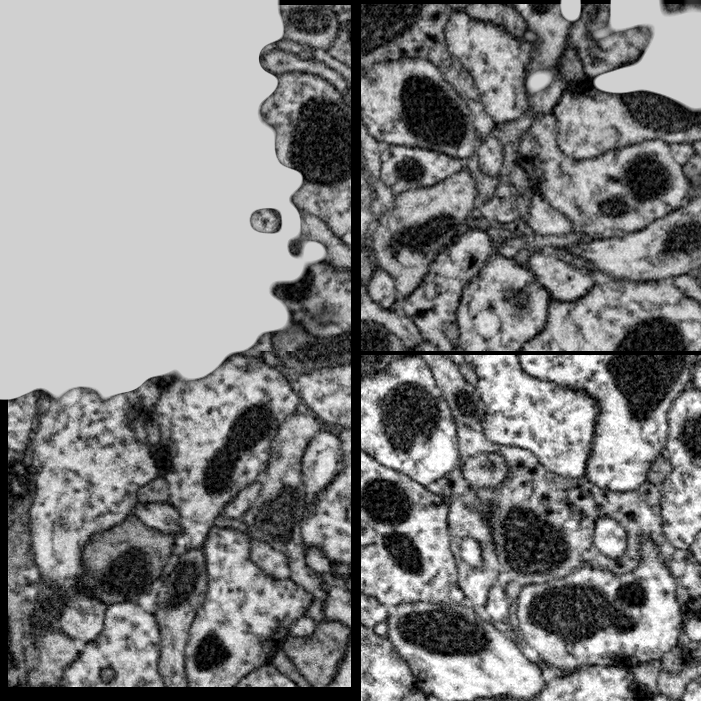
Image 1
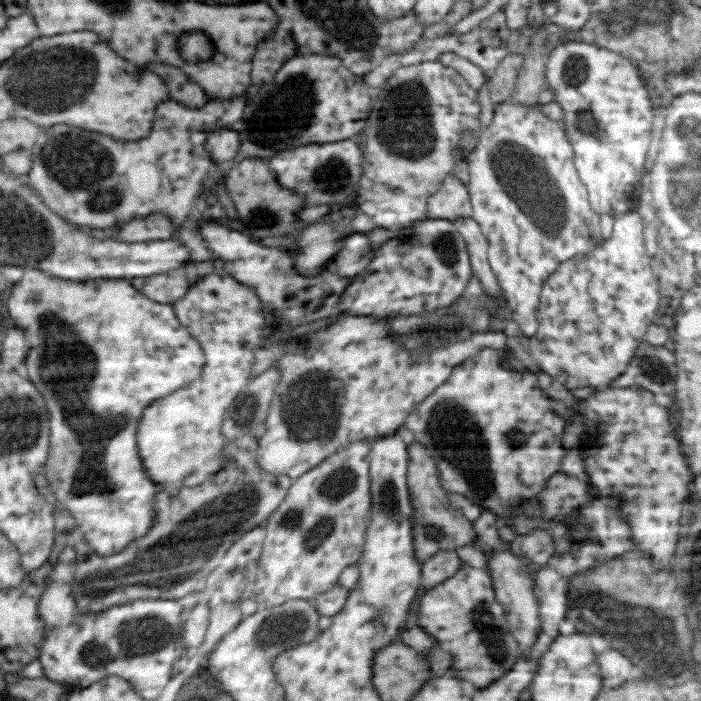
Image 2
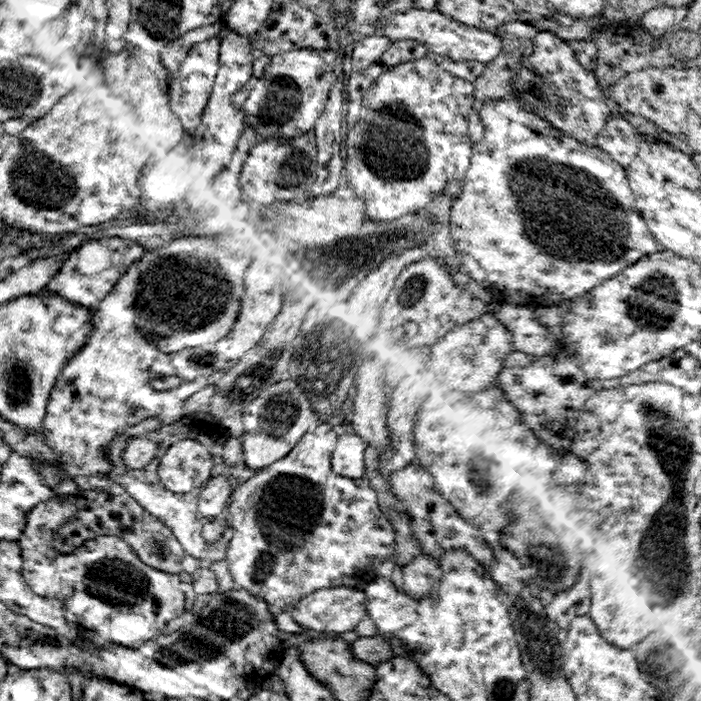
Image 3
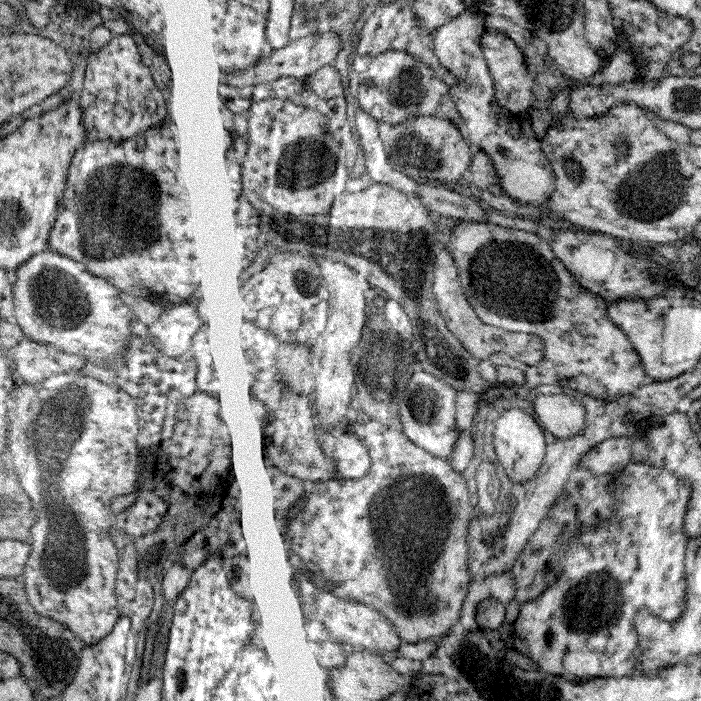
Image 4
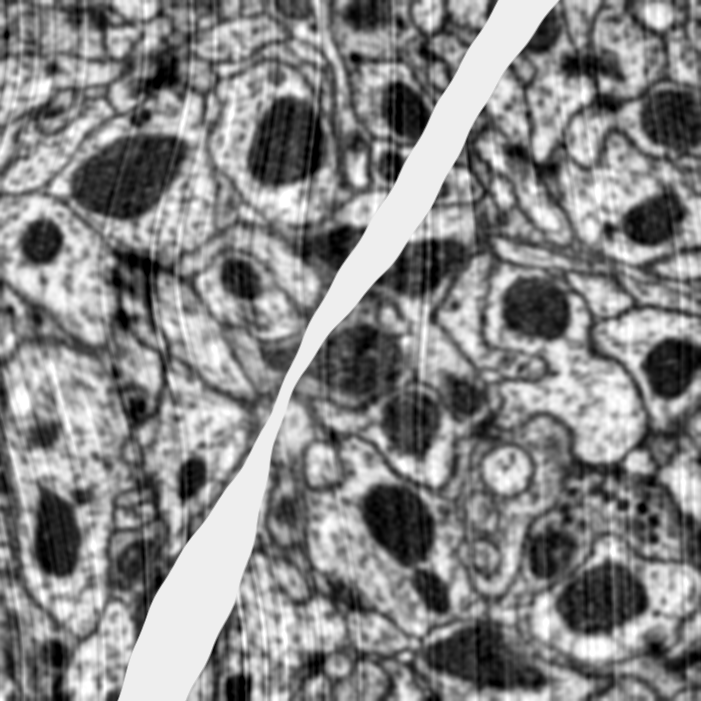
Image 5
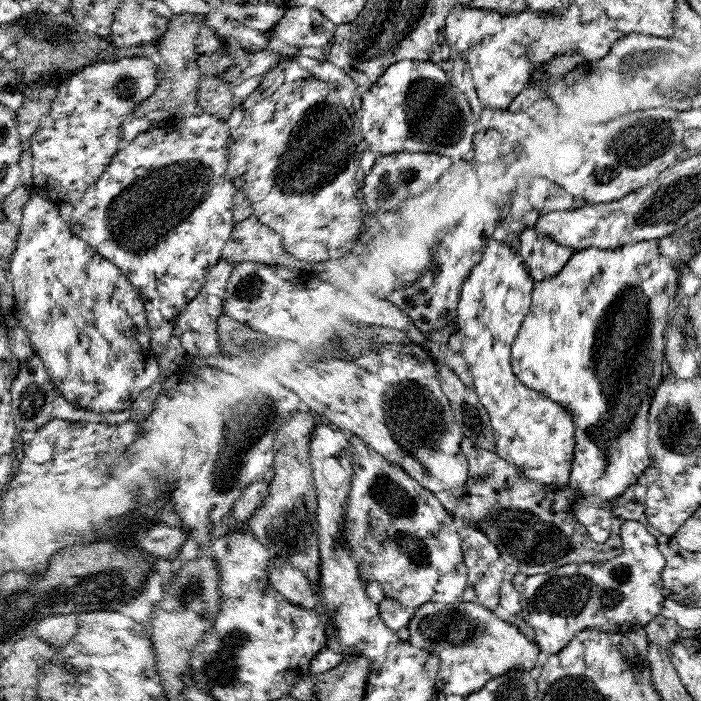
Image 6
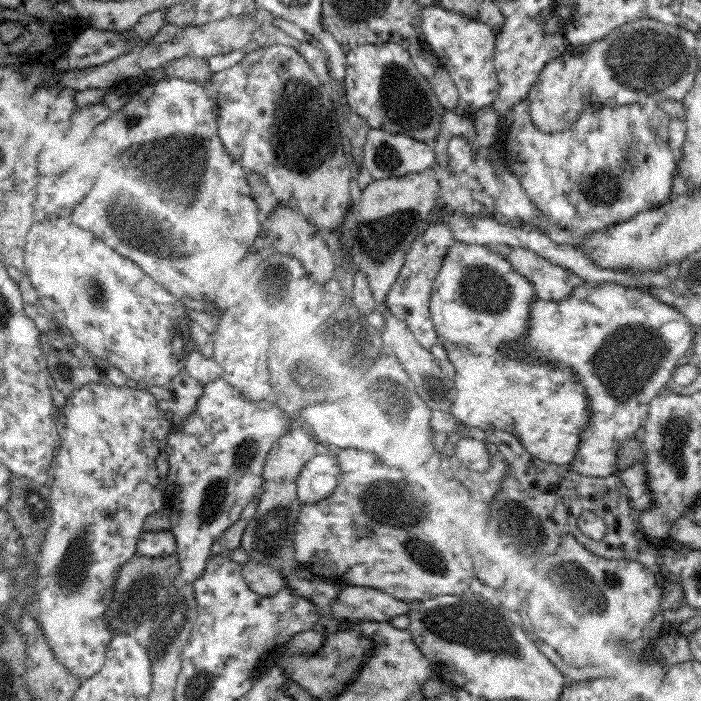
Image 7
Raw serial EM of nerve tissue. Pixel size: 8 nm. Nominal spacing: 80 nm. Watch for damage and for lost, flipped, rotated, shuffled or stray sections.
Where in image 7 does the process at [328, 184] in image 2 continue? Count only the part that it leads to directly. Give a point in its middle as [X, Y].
[383, 155]

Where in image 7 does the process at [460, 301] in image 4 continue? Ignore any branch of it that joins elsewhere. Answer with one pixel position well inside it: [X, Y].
[410, 297]

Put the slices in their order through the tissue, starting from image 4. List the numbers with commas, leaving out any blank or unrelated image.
4, 3, 5, 7, 1, 6, 2

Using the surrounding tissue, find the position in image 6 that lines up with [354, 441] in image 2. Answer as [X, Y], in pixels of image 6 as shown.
[369, 445]

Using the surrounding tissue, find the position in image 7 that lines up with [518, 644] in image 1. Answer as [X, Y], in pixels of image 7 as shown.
[530, 640]

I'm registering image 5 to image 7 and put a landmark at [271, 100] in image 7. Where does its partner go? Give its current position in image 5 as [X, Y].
[261, 111]

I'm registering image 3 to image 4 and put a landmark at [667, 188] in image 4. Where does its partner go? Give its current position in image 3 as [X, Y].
[24, 177]

